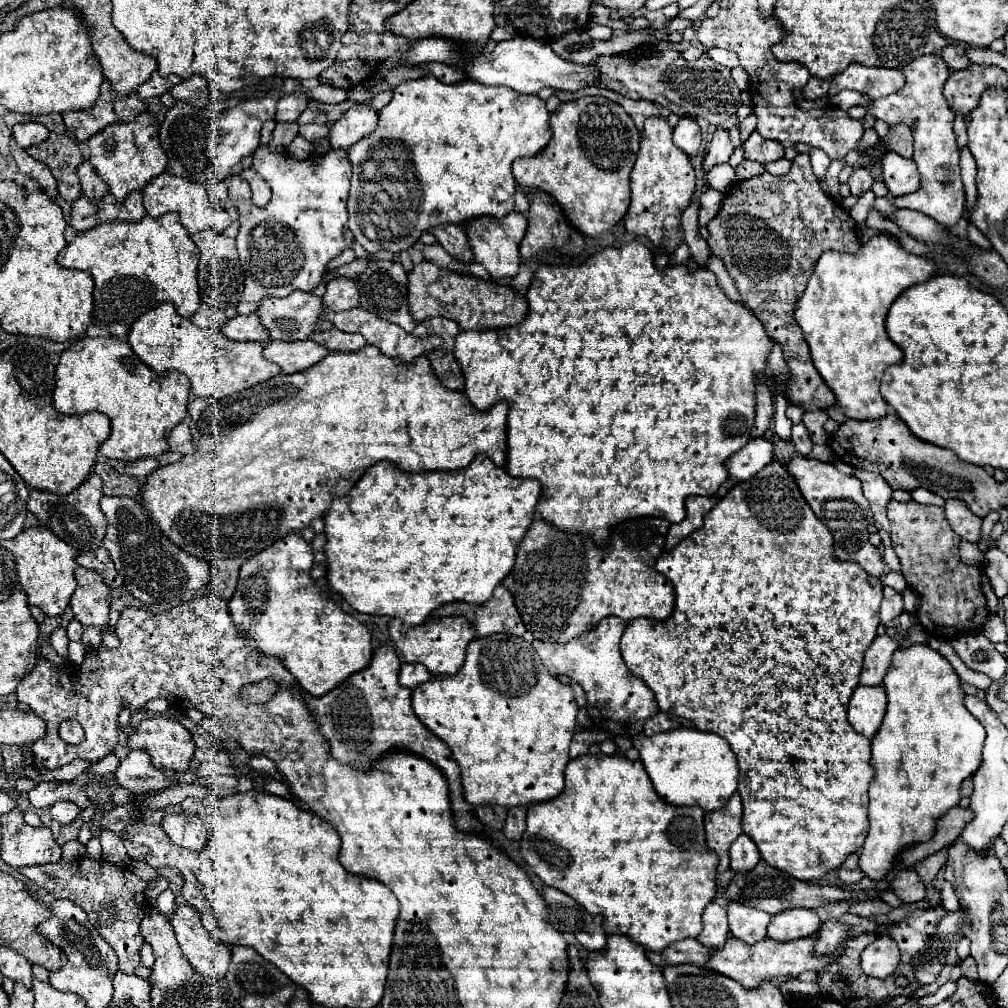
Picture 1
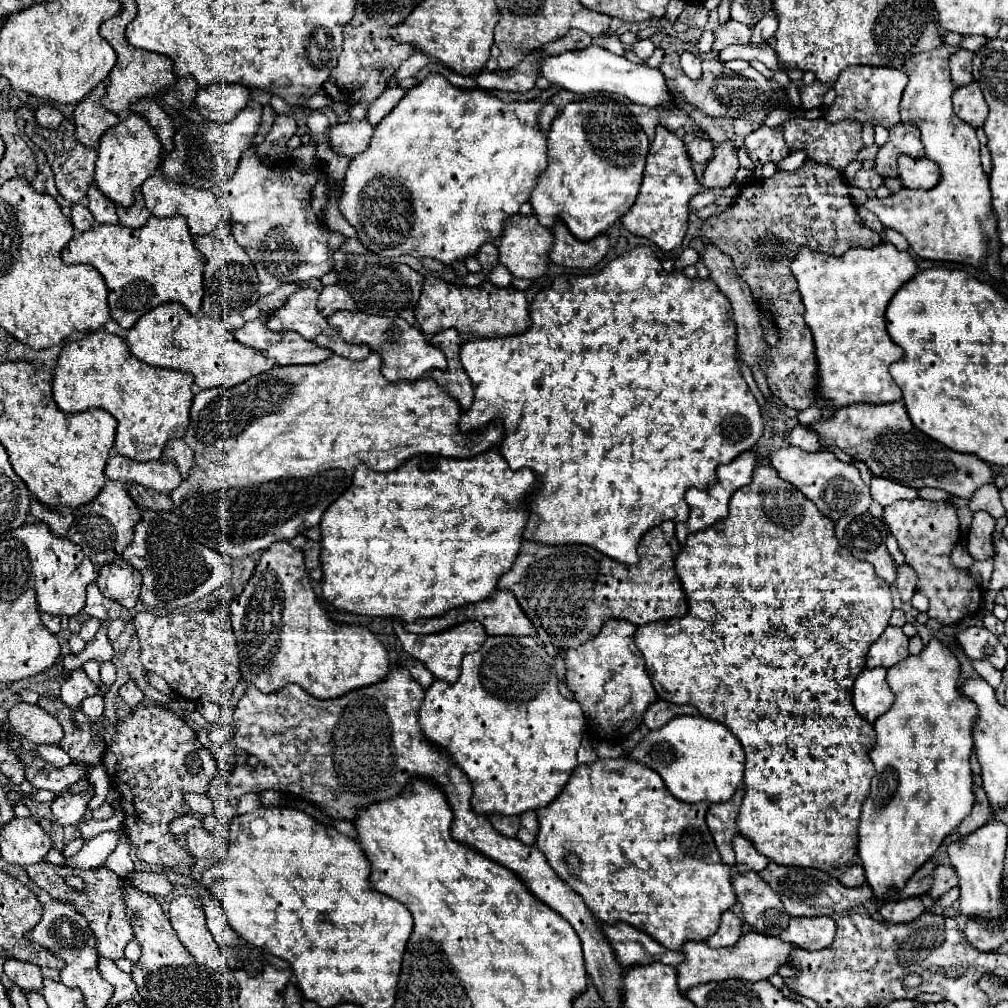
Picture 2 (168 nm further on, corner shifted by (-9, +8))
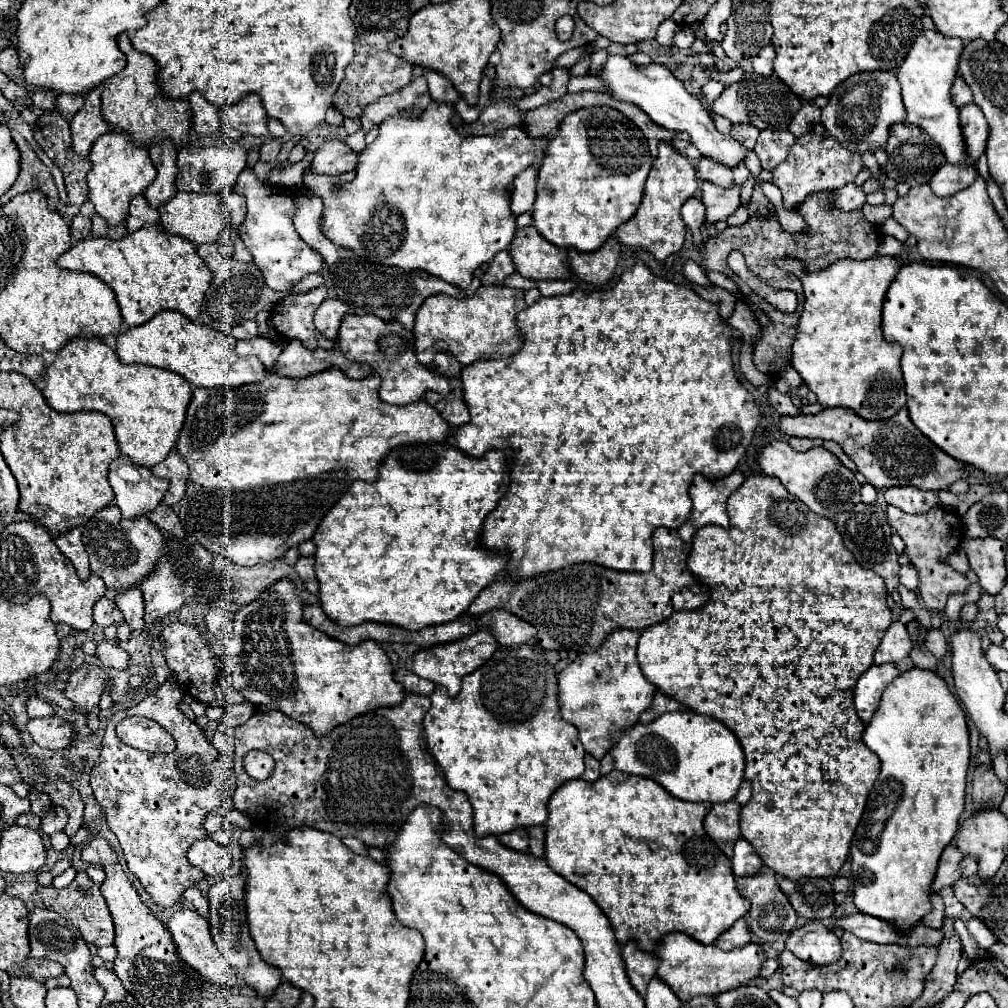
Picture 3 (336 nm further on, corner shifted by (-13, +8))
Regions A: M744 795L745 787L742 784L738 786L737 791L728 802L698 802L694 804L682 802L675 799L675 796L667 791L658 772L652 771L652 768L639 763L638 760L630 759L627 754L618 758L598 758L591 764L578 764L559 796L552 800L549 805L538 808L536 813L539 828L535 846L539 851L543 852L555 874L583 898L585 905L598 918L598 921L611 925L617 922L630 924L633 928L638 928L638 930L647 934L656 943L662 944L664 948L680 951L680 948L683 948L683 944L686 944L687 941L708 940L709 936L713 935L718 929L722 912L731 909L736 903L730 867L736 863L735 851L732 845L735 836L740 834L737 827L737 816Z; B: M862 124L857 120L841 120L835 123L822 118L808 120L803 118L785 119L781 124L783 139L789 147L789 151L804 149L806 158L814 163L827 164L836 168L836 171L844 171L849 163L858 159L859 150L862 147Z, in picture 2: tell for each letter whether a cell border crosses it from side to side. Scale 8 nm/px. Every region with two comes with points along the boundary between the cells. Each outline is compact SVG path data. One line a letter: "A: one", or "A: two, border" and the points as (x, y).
A: two, border (710, 803), (705, 812), (706, 825), (720, 858), (729, 867)
B: one

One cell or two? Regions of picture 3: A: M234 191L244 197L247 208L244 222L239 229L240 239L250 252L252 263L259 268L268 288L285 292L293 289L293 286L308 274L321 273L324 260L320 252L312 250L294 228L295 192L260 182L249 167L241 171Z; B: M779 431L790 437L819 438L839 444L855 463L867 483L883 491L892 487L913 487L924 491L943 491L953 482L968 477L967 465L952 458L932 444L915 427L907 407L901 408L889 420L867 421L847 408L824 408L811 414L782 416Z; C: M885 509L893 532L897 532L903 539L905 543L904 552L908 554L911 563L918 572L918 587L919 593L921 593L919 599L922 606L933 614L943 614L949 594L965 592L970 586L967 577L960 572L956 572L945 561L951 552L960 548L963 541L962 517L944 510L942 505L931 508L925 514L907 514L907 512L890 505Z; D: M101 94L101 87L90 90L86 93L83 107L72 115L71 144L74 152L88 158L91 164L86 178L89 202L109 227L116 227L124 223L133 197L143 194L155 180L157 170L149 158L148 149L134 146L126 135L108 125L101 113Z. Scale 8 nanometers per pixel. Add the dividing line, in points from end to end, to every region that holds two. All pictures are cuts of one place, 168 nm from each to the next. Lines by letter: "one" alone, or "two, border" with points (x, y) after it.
A: one
B: one
C: one
D: two, border (114, 130), (104, 133), (90, 147), (88, 157)

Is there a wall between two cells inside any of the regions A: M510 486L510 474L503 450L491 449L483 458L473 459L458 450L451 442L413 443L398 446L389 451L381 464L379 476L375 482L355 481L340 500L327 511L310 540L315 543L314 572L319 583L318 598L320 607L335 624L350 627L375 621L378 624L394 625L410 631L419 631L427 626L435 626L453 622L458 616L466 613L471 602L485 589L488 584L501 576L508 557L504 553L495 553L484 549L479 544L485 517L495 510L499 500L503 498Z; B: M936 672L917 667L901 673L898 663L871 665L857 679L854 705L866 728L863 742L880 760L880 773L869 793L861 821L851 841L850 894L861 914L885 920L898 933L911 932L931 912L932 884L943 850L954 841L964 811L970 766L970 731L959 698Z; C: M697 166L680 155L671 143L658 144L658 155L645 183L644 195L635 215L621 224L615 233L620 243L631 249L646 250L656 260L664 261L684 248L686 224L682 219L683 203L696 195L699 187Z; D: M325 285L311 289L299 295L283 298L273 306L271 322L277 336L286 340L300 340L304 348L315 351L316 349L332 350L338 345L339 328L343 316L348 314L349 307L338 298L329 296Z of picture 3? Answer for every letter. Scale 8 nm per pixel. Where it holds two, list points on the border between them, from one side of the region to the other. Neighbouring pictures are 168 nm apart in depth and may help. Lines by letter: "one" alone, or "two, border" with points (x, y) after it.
A: one
B: two, border (901, 674), (897, 675), (882, 691), (876, 710), (866, 723)
C: one
D: two, border (328, 295), (315, 310), (312, 322), (315, 329), (334, 344)

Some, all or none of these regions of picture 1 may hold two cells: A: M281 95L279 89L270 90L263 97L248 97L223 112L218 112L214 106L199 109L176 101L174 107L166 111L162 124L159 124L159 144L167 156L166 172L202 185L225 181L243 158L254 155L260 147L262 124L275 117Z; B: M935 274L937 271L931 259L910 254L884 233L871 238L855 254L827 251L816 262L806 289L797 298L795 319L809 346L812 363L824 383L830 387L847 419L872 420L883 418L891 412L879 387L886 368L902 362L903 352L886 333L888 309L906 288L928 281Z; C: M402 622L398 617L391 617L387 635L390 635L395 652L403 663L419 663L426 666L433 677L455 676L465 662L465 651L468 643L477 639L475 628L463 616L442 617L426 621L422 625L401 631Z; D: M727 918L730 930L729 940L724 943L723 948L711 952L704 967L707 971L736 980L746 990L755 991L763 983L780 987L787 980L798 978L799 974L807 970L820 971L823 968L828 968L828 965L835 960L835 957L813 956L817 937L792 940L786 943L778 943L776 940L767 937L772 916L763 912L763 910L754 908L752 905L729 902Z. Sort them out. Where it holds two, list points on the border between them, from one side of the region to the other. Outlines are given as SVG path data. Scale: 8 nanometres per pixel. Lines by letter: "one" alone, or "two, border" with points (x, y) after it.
A: one
B: one
C: one
D: two, border (730, 936), (741, 939), (746, 943), (755, 943), (767, 937)

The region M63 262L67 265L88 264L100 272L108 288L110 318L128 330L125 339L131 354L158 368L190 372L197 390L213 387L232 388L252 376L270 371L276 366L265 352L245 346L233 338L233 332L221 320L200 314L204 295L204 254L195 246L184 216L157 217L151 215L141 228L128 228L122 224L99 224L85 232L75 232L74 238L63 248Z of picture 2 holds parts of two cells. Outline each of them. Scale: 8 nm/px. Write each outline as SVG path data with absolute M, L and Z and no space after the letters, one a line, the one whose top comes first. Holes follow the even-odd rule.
M151 215L141 228L128 228L122 224L99 224L85 232L75 232L74 238L63 248L63 262L67 265L88 264L100 272L108 288L108 307L110 318L123 330L129 330L139 319L166 302L182 304L191 314L200 314L204 295L204 254L195 246L187 220L184 216L157 217Z
M166 302L144 314L124 339L131 354L149 366L190 372L197 390L232 388L276 366L275 360L265 352L237 342L233 332L215 319L191 314L182 304Z

